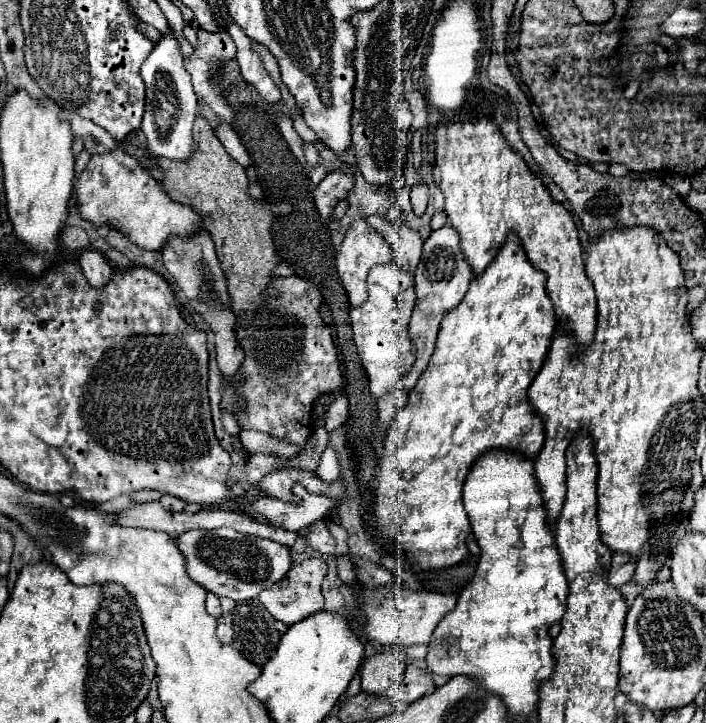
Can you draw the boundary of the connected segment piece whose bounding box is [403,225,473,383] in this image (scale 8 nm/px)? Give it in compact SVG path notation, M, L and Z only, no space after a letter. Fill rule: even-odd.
M445 225L437 231L433 231L423 245L421 263L419 263L417 273L415 273L417 301L415 301L415 309L413 309L411 323L409 323L409 339L413 341L413 347L417 351L417 359L415 359L409 375L403 379L403 383L417 381L421 377L421 373L425 371L429 357L433 353L433 347L435 347L439 323L443 321L443 317L451 309L455 309L461 303L461 299L465 297L465 293L471 285L471 279L473 279L473 273L469 271L469 265L465 265L465 259L459 251L459 239L457 239L457 233L453 231L453 227Z

